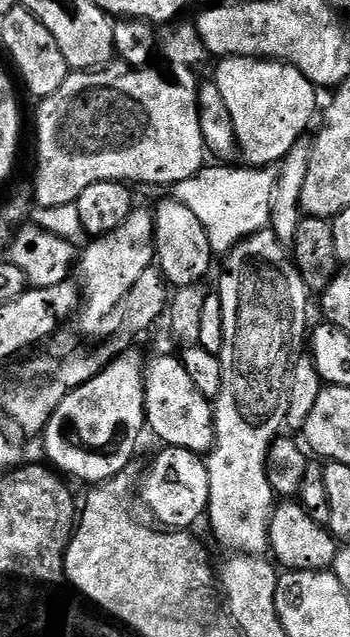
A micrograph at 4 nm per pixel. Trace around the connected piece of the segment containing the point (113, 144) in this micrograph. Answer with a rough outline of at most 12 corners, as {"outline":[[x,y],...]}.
{"outline":[[71,71],[35,111],[34,200],[205,166],[196,72]]}

